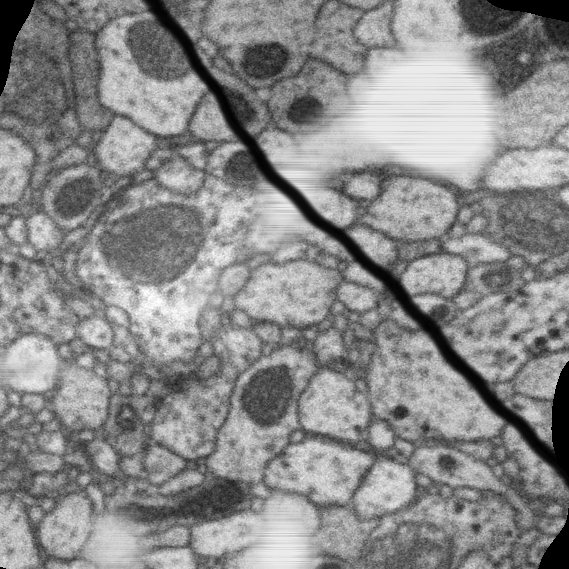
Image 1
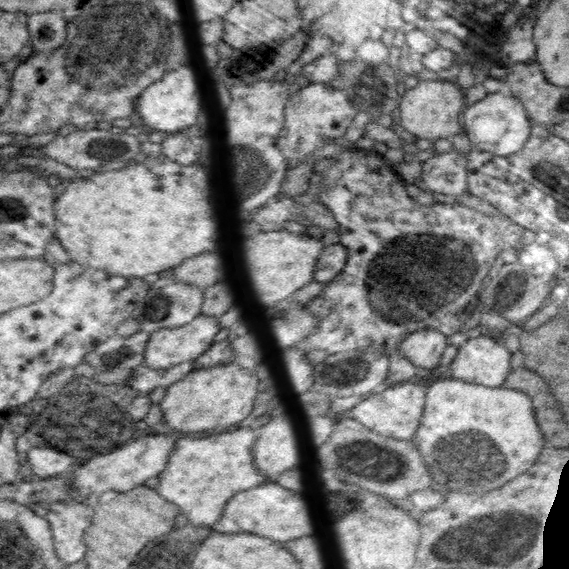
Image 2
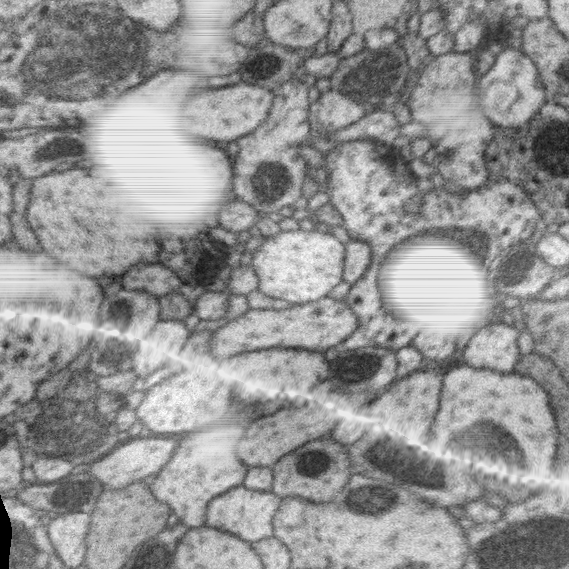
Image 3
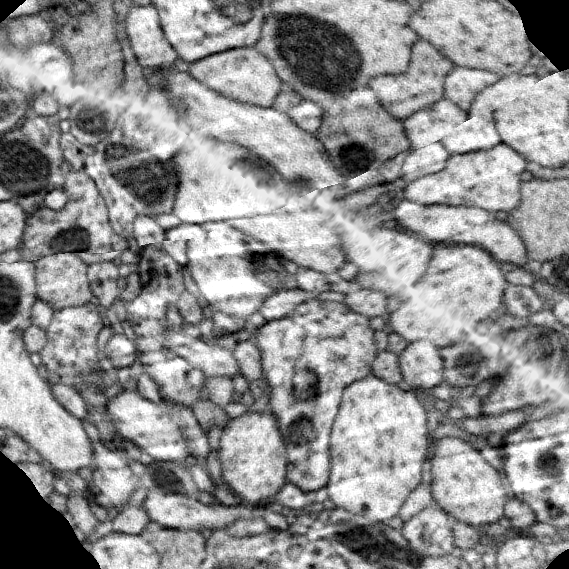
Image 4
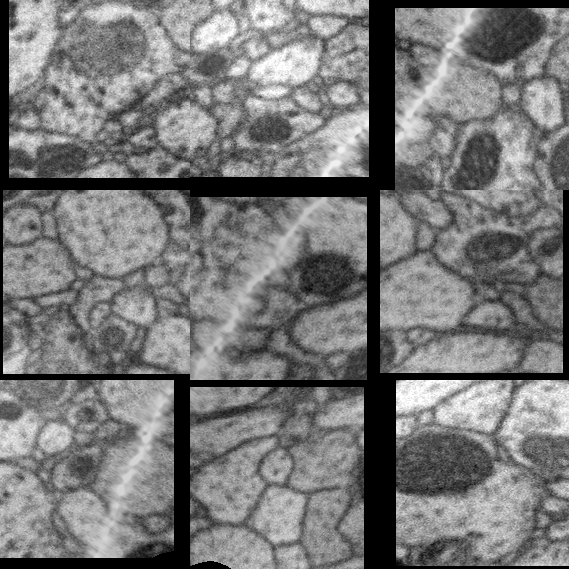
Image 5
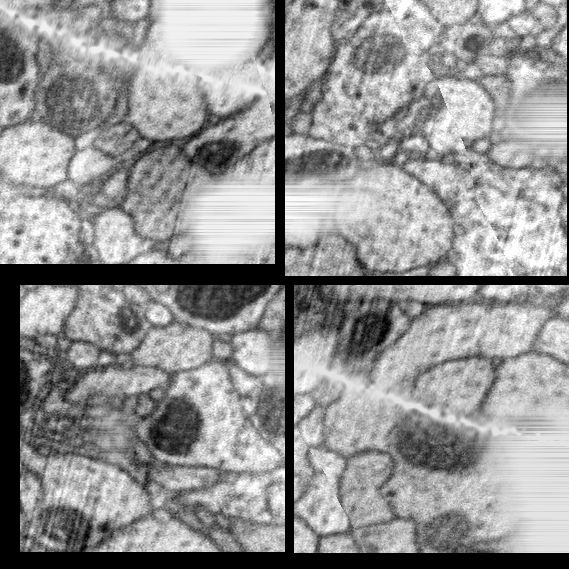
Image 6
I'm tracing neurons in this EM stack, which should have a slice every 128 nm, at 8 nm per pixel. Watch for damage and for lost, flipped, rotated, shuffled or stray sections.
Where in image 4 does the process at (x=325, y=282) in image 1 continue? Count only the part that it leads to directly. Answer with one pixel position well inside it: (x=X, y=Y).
(x=232, y=268)

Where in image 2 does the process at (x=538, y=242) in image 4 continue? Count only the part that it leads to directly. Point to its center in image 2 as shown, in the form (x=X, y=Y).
(x=125, y=523)

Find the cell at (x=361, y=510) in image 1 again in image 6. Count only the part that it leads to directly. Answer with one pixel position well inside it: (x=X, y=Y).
(x=505, y=0)

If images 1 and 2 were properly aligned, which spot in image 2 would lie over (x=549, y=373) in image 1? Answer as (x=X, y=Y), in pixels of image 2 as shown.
(x=14, y=290)

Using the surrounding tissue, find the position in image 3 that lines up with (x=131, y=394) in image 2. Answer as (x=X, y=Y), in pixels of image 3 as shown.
(x=115, y=404)

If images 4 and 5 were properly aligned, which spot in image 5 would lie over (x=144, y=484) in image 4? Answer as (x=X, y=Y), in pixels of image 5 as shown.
(x=236, y=38)

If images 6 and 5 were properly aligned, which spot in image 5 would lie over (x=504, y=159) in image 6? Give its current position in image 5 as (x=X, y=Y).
(x=221, y=172)

